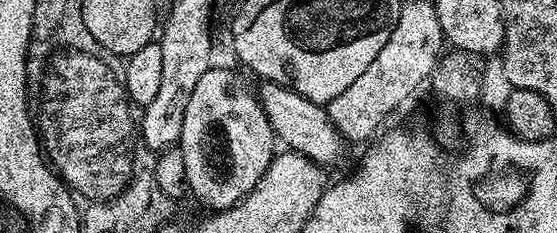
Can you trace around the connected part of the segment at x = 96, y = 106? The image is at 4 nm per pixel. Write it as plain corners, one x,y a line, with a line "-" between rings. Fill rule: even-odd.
66,50
52,58
41,80
41,105
35,108
35,124
44,155
58,176
78,197
100,202
112,199
128,186
135,169
133,140
135,144
135,112
125,94
125,87
108,66
83,50

